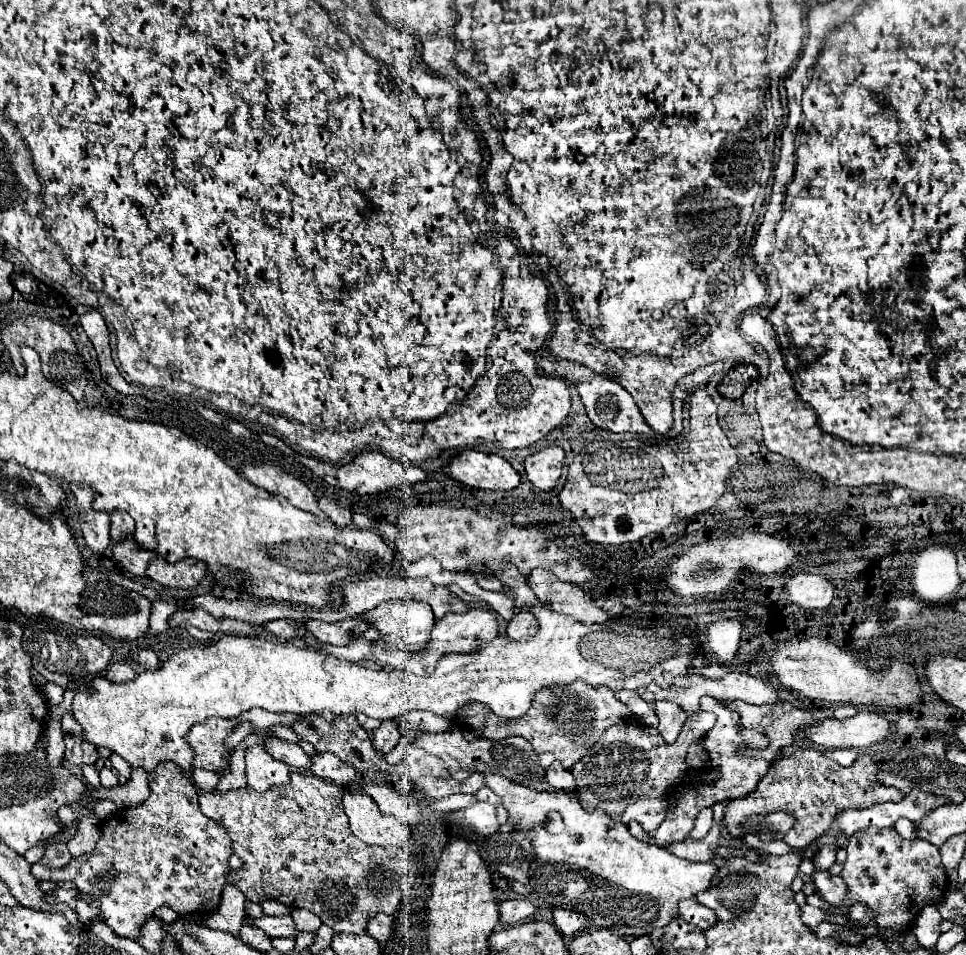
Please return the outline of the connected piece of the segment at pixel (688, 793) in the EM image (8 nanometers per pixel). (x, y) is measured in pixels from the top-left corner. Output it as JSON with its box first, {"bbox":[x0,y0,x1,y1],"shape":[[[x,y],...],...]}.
{"bbox":[654,696,770,848],"shape":[[[704,696],[700,700],[700,706],[718,716],[714,728],[710,732],[706,732],[706,736],[702,738],[702,746],[708,752],[708,764],[716,770],[718,778],[712,782],[700,780],[700,783],[696,784],[694,788],[683,788],[679,794],[677,791],[672,794],[672,796],[678,797],[670,796],[671,802],[668,812],[666,812],[666,820],[656,828],[656,834],[654,834],[656,844],[664,846],[664,848],[688,838],[688,834],[694,828],[694,820],[702,808],[712,808],[714,804],[718,804],[722,800],[734,800],[734,798],[742,798],[742,796],[748,796],[750,792],[754,792],[754,788],[758,786],[758,782],[766,776],[766,772],[770,768],[770,762],[756,754],[758,750],[768,748],[768,738],[764,734],[746,730],[740,724],[740,716],[736,712],[728,710],[726,704],[718,702],[716,698]]]}

